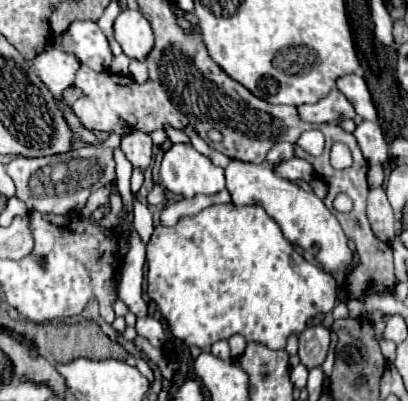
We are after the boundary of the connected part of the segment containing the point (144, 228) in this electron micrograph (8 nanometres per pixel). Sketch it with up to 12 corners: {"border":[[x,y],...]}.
{"border":[[132,195],[134,229],[142,241],[150,239],[154,231],[152,213],[144,203]]}

